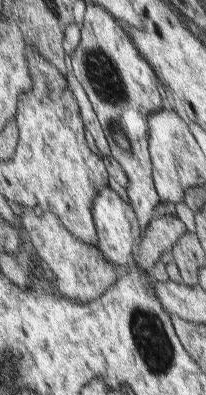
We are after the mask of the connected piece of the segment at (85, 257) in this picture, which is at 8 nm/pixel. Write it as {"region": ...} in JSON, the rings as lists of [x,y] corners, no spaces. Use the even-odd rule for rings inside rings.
{"region":[[[27,207],[20,209],[20,215],[21,224],[25,228],[26,235],[33,242],[40,257],[50,265],[51,269],[57,275],[56,282],[63,296],[73,301],[90,302],[97,299],[105,289],[109,289],[116,281],[118,276],[115,274],[114,267],[106,262],[106,259],[98,252],[95,246],[85,243],[73,234],[57,214],[45,210],[43,215],[39,215],[37,209]]]}

